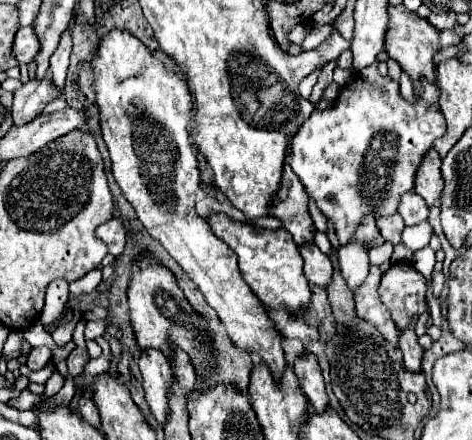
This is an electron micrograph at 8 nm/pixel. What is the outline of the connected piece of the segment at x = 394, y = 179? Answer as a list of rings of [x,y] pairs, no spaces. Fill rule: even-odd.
[[[373,63],[359,71],[351,85],[341,89],[331,107],[315,109],[291,139],[289,165],[305,185],[307,195],[335,225],[341,245],[347,245],[355,237],[355,231],[365,215],[389,217],[397,213],[401,195],[415,189],[415,171],[419,169],[423,155],[433,147],[435,139],[445,135],[445,119],[435,101],[437,87],[423,83],[423,95],[417,99],[417,103],[407,103],[399,93],[399,85],[389,77],[381,77],[377,63]]]

